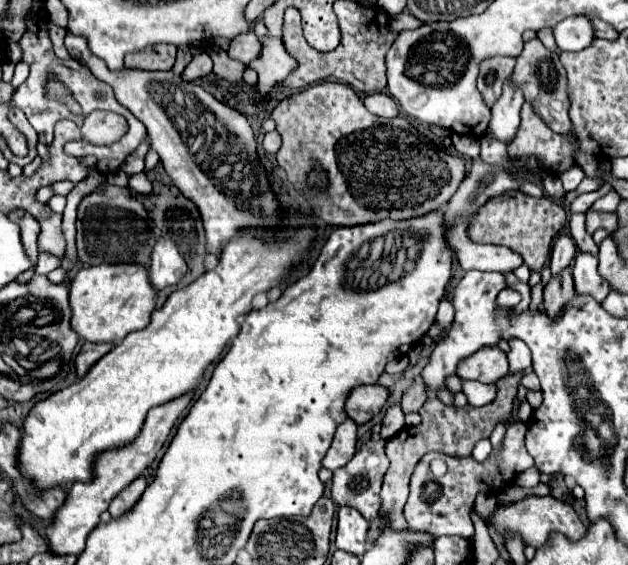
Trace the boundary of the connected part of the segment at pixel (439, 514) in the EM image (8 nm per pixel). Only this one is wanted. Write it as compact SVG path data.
M517 421L507 427L505 439L501 443L499 451L491 451L491 457L485 461L475 461L473 457L445 457L447 459L447 471L443 475L435 475L431 471L431 463L439 459L439 453L427 453L413 477L411 477L411 495L405 505L405 519L409 523L409 529L413 531L425 531L435 537L439 535L459 535L459 537L473 537L473 521L471 521L471 511L475 505L475 497L479 491L491 493L493 491L493 481L501 475L507 477L507 483L513 483L513 479L519 477L525 469L533 467L533 461L525 449L525 423Z

